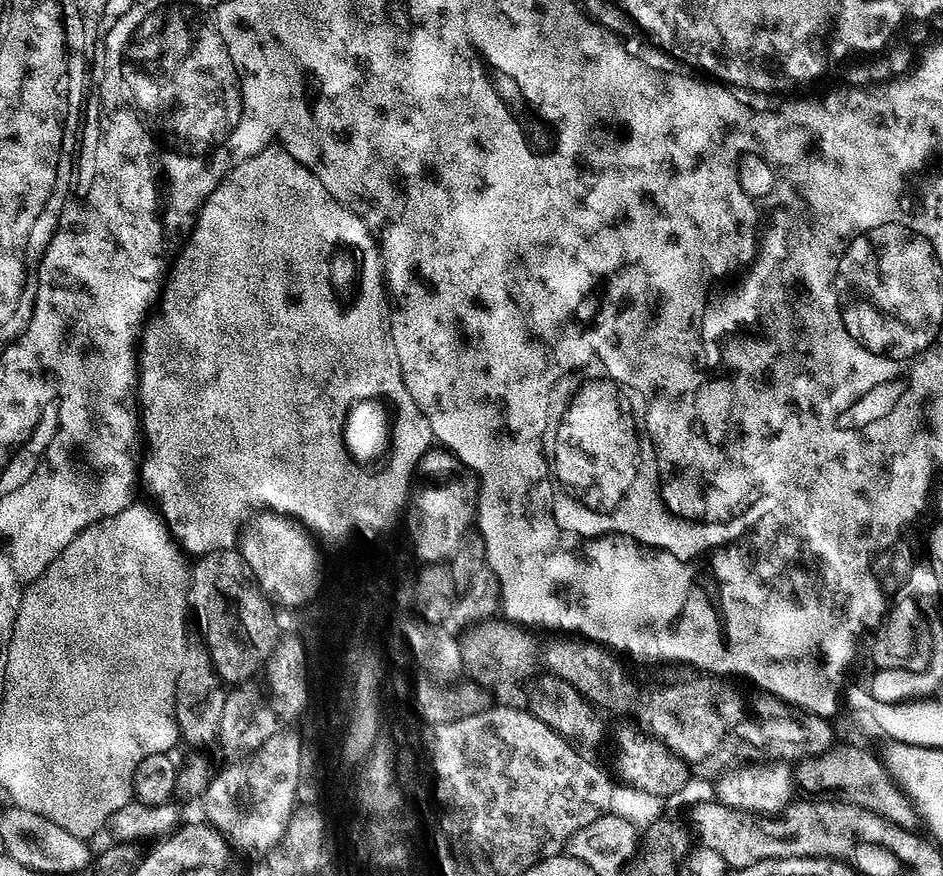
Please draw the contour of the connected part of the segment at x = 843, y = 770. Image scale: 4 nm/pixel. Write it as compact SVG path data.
M837 743L827 752L801 759L798 764L798 784L808 794L832 794L840 792L839 799L849 804L861 804L871 808L879 816L912 828L918 820L918 812L911 800L904 794L903 788L892 779L891 771L868 748L859 748L856 744Z

